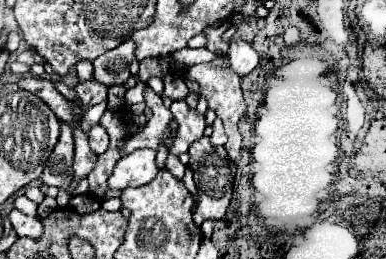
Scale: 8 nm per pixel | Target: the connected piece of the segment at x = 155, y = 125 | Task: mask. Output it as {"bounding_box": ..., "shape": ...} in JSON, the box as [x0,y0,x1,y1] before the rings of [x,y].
{"bounding_box":[125,87,173,153],"shape":[[[147,87],[145,91],[145,103],[147,107],[153,111],[149,123],[145,125],[143,131],[139,131],[137,135],[133,135],[133,139],[127,141],[125,145],[125,153],[131,153],[135,149],[159,149],[161,143],[167,145],[167,149],[171,149],[173,139],[171,139],[171,127],[169,123],[173,121],[173,113],[163,105],[161,97]]]}

